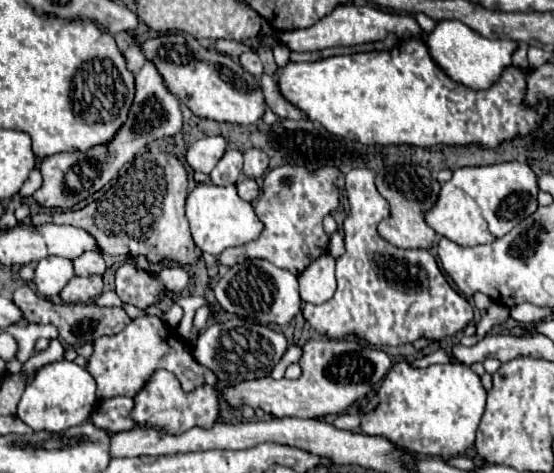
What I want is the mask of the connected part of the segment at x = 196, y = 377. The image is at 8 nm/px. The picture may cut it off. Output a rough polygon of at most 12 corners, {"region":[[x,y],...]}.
{"region":[[157,316],[93,344],[99,398],[133,398],[157,368],[217,384]]}

